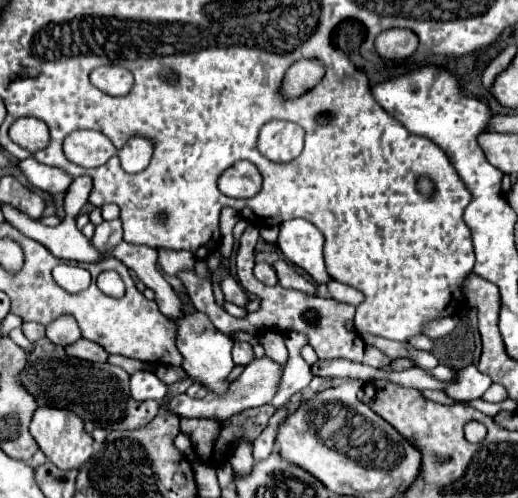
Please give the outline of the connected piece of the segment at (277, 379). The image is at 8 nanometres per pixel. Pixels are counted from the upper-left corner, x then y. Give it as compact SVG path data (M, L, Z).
M267 356L263 358L257 358L253 360L245 370L243 374L231 382L231 388L229 388L229 394L225 398L217 398L213 394L207 394L205 398L201 400L195 400L195 398L189 398L187 394L179 394L179 396L173 396L169 408L177 414L177 416L189 416L189 418L219 418L219 420L225 420L233 414L239 414L241 410L247 410L247 408L255 408L255 406L263 406L263 404L271 404L275 394L279 392L279 386L281 386L281 376L283 376L283 368L279 364L273 364L273 360L269 360Z

